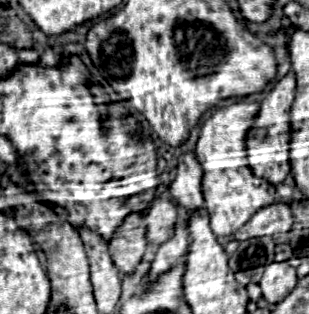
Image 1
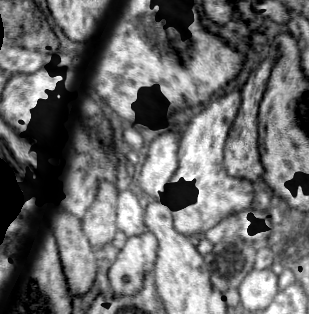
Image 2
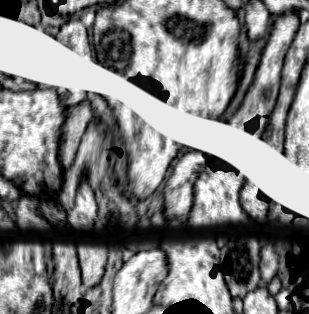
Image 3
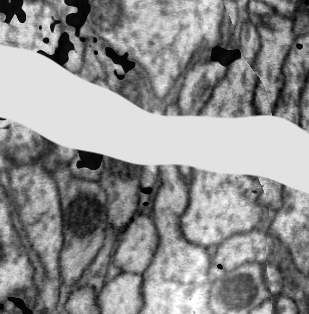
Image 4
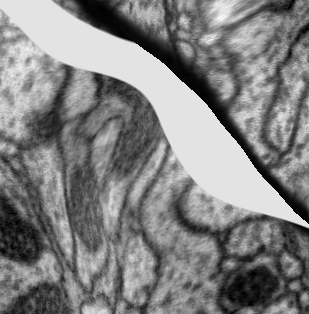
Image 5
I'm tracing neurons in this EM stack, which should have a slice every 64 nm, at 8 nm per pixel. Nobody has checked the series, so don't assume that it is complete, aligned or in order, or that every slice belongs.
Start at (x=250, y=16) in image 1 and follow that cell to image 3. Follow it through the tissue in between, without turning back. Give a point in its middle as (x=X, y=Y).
(x=256, y=18)

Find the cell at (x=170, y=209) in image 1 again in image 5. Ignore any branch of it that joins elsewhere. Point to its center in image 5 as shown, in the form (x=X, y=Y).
(x=138, y=276)

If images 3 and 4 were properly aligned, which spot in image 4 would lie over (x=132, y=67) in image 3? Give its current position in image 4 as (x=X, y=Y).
(x=122, y=28)

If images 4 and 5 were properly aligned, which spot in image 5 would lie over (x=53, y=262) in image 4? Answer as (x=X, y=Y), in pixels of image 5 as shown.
(x=72, y=269)

